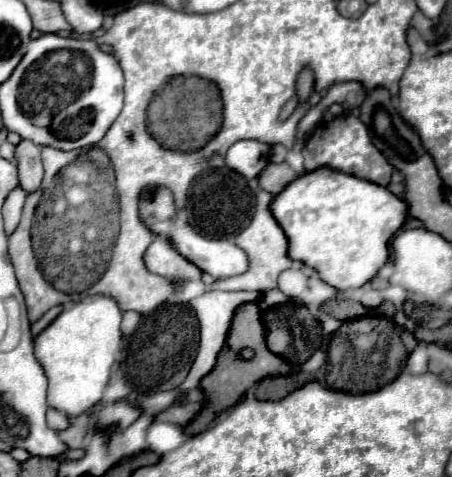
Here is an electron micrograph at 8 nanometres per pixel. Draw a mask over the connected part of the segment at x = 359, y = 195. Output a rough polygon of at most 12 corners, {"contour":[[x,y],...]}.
{"contour":[[319,168],[271,204],[289,256],[337,290],[389,262],[407,202]]}

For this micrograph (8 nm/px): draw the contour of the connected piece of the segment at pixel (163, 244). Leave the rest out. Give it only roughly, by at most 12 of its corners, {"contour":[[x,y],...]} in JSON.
{"contour":[[167,238],[145,252],[153,274],[201,280],[203,272],[183,258]]}

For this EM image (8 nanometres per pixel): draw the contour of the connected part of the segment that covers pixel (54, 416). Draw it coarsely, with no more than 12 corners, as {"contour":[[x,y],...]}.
{"contour":[[49,408],[47,424],[63,432],[71,422],[65,414]]}

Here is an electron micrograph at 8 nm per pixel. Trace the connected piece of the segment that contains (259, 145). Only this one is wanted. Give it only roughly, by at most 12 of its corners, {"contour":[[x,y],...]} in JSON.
{"contour":[[239,140],[224,161],[251,180],[267,166],[269,144]]}

